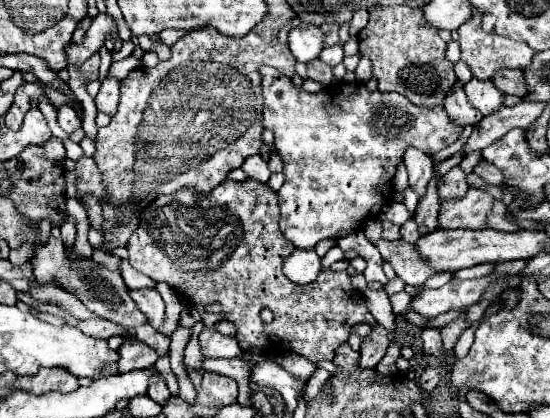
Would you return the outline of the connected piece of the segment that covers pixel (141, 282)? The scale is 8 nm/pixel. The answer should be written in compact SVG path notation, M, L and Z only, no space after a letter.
M122 259L119 266L124 283L129 290L141 288L156 288L156 282L136 271L127 259Z

